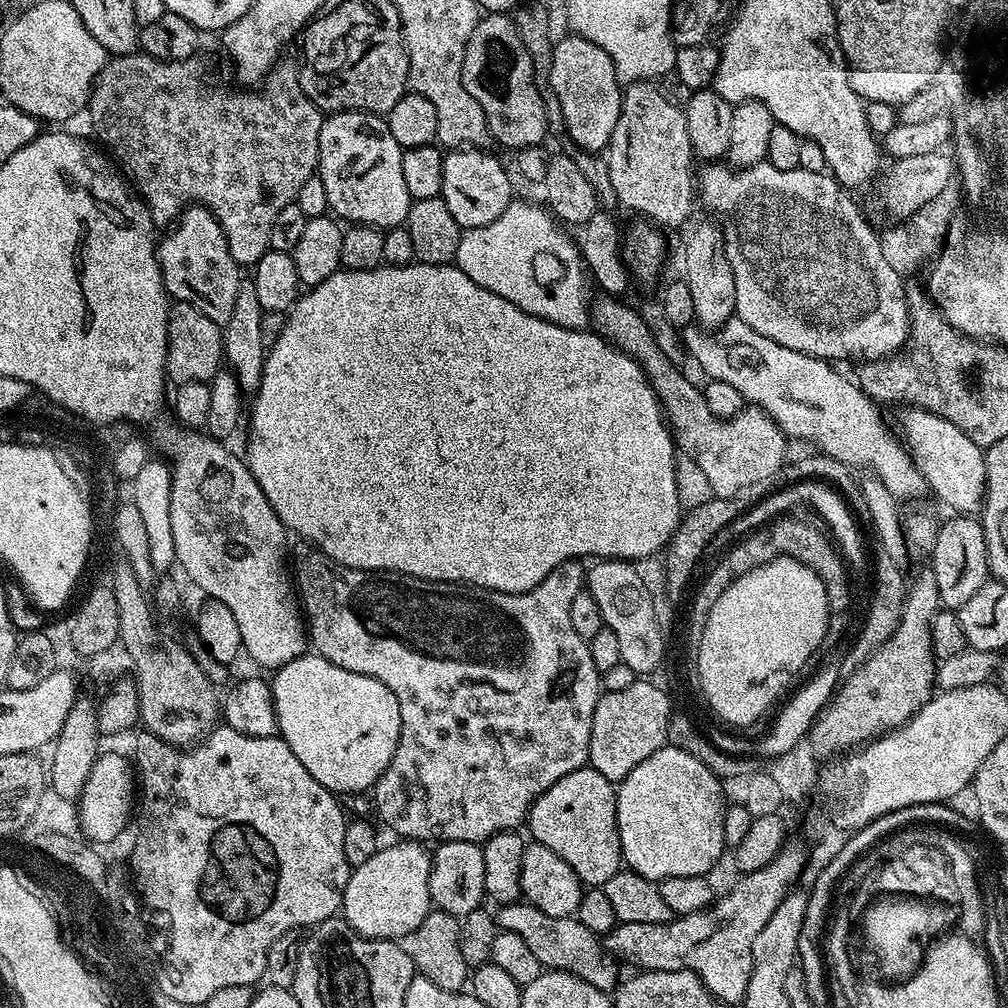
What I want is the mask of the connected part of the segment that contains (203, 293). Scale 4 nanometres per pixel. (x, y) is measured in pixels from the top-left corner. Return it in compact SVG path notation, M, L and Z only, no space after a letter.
M189 206L180 213L178 223L172 230L158 244L160 273L169 297L202 310L206 318L218 325L230 322L230 314L234 314L234 301L238 299L242 268L230 254L226 234L216 215L203 206Z

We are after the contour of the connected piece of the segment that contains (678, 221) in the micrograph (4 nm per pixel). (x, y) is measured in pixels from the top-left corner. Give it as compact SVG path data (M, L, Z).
M639 80L623 89L618 122L606 149L606 159L619 205L644 215L641 217L657 227L668 229L682 225L696 206L696 172L688 165L694 160L694 153L683 107L679 103L676 105L662 89L656 87L660 86Z

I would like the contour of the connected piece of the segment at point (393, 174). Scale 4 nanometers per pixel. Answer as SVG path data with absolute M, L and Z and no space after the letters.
M374 112L325 115L318 134L318 150L318 175L322 186L326 186L328 206L341 221L381 230L399 228L407 221L413 198L402 175L404 149L394 142L394 134L390 134L383 115Z

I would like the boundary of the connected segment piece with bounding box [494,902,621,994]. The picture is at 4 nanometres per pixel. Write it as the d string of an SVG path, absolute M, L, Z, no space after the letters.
M527 902L499 905L494 915L497 925L503 931L518 934L518 938L522 938L526 946L530 946L534 958L538 958L538 962L545 969L553 972L569 972L582 978L582 982L590 982L590 986L598 990L609 994L615 993L621 979L621 965L616 957L605 949L603 939L586 930L586 926L582 926L582 922L578 922L575 916L554 918L554 914L542 914L542 910Z

